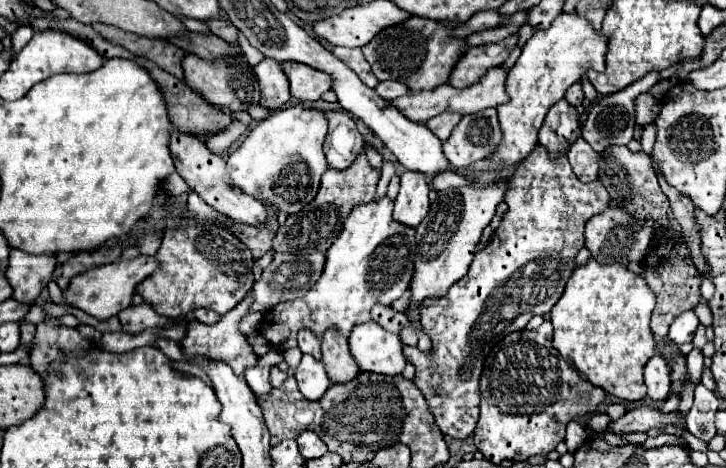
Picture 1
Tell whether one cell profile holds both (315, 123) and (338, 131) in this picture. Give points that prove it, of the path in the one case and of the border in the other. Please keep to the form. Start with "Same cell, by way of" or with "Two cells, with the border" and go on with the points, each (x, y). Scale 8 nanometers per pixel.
Two cells, with the border (323, 112), (323, 115), (327, 118), (328, 121), (328, 131), (323, 145), (324, 154), (326, 155), (328, 166)

